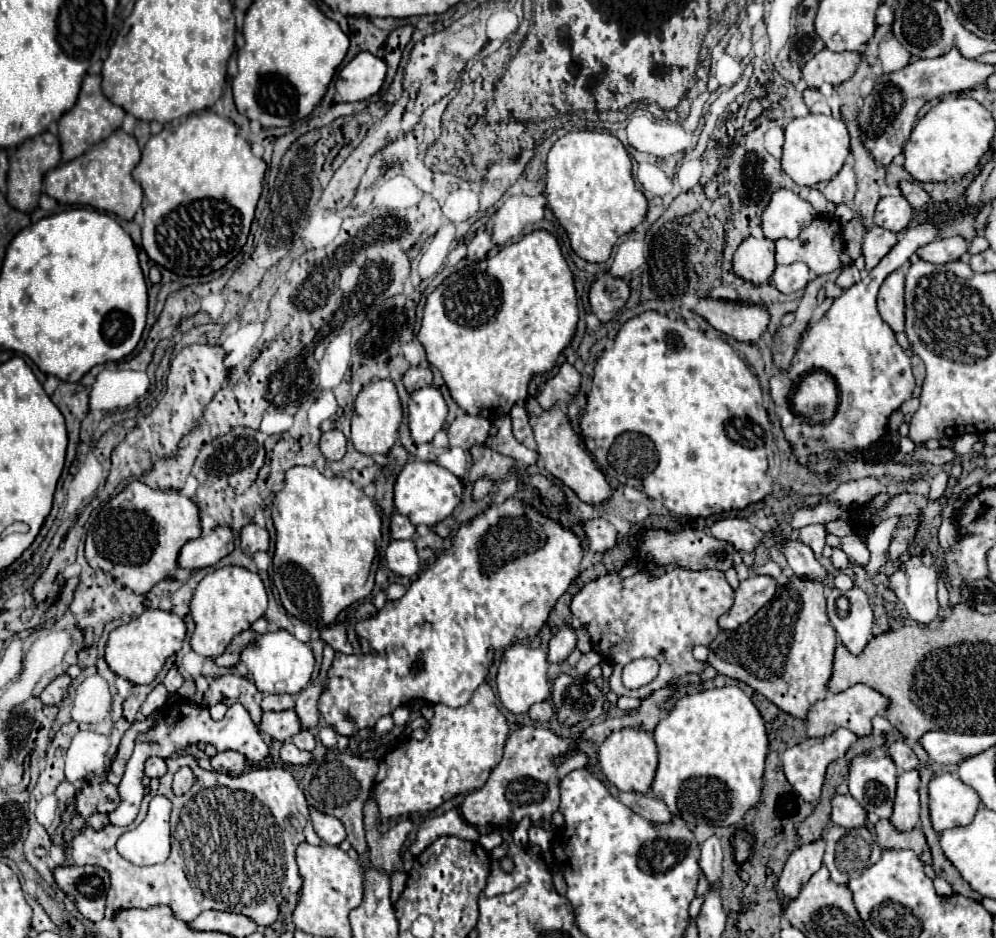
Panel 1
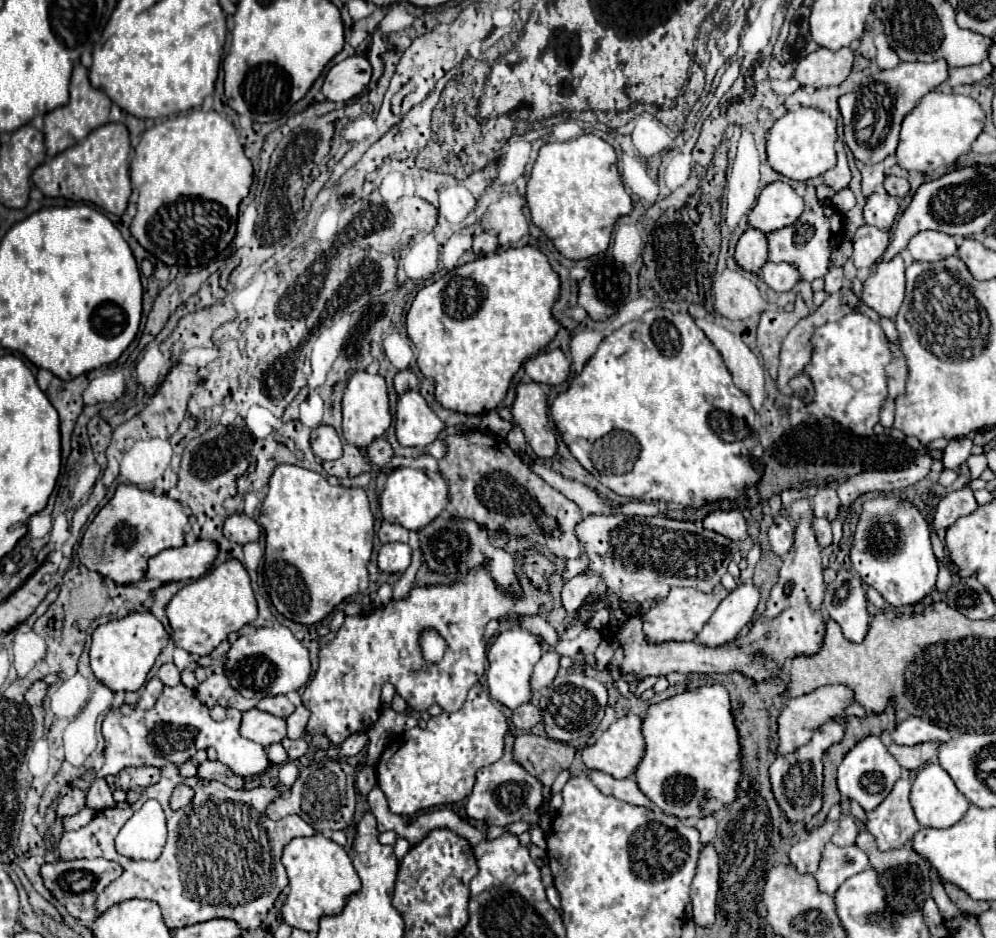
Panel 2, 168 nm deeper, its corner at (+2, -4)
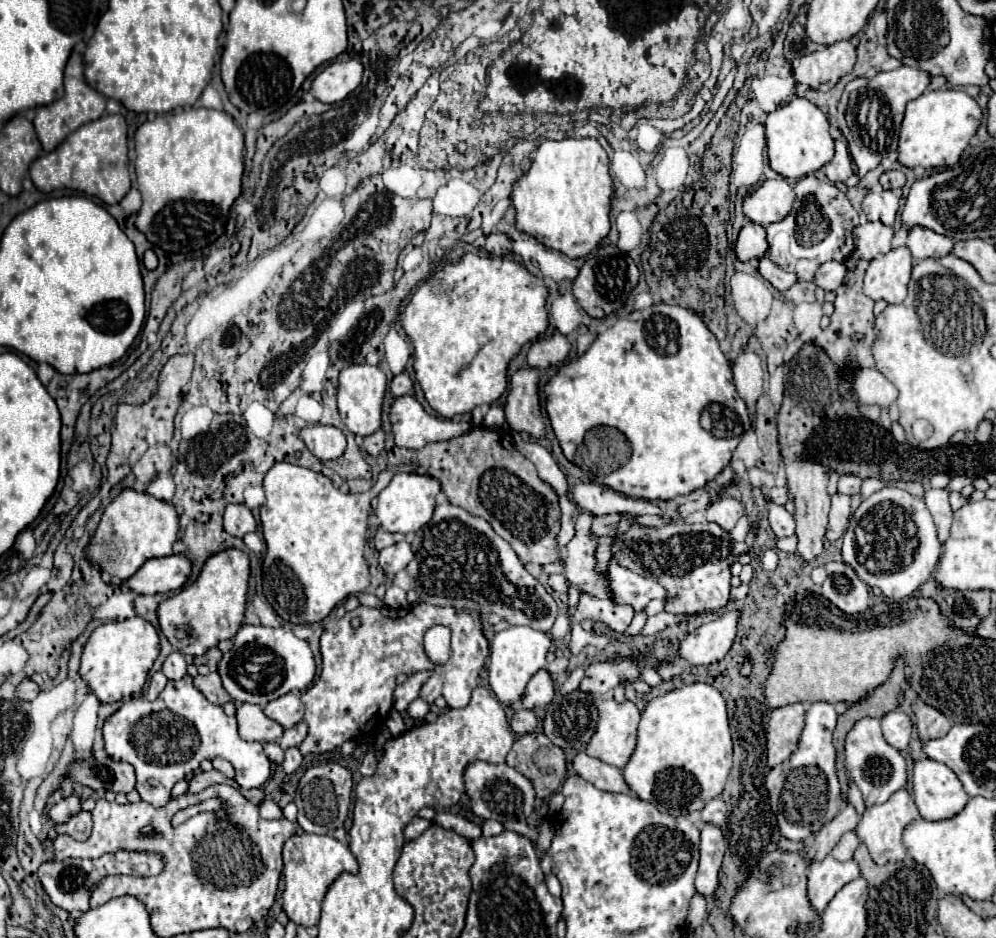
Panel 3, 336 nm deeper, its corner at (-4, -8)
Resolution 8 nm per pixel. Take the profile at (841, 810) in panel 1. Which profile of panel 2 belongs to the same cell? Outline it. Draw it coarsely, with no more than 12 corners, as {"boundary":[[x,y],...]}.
{"boundary":[[841,815],[831,843],[855,843],[859,829],[851,815]]}

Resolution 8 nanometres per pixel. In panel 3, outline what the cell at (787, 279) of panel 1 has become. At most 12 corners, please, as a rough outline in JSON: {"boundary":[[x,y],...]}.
{"boundary":[[767,257],[759,261],[759,273],[777,289],[787,291],[797,283],[789,273]]}

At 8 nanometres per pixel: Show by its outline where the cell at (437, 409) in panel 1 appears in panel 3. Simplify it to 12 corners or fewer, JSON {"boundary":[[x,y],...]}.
{"boundary":[[411,395],[393,401],[397,447],[415,451],[472,429],[431,417]]}

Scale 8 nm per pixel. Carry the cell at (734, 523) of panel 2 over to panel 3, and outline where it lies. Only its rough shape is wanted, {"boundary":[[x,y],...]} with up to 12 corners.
{"boundary":[[733,495],[707,507],[707,521],[731,531],[745,507]]}

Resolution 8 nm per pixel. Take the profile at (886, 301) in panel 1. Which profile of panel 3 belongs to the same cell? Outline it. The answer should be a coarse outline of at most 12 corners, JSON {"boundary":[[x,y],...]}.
{"boundary":[[907,247],[875,257],[863,293],[899,305],[913,257]]}

